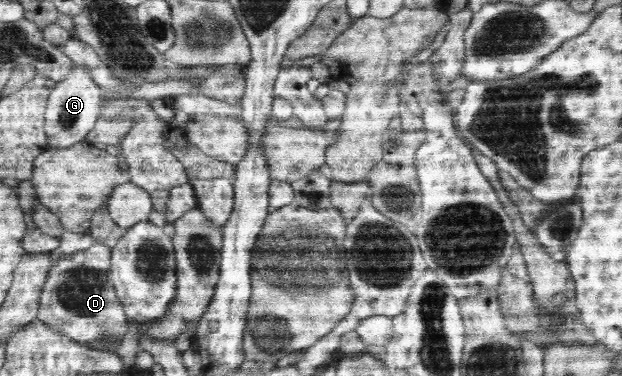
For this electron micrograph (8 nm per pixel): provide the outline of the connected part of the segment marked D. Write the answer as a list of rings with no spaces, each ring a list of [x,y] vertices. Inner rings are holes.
[[[95,242],[88,249],[60,257],[48,271],[40,295],[40,309],[38,309],[37,319],[44,322],[50,330],[64,334],[74,341],[84,343],[94,350],[116,351],[122,337],[127,333],[128,321],[124,306],[117,299],[117,294],[110,282],[110,267],[111,248],[103,243]],[[104,336],[112,336],[112,338],[116,338],[116,341],[112,341],[110,347],[105,347],[103,345]]]

